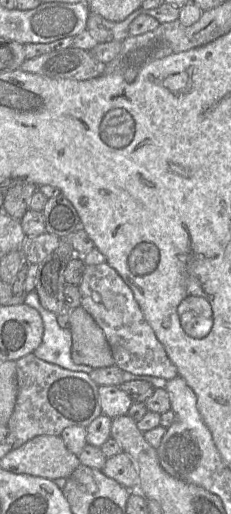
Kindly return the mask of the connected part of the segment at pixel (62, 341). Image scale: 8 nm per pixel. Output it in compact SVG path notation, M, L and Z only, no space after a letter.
M35 290L25 294L24 303L39 312L44 325L42 342L33 352L34 355L41 360L56 364L62 368L90 374L93 370L92 367L75 364L72 361L72 336L70 329L64 329L58 325L57 315L46 310L41 305Z

